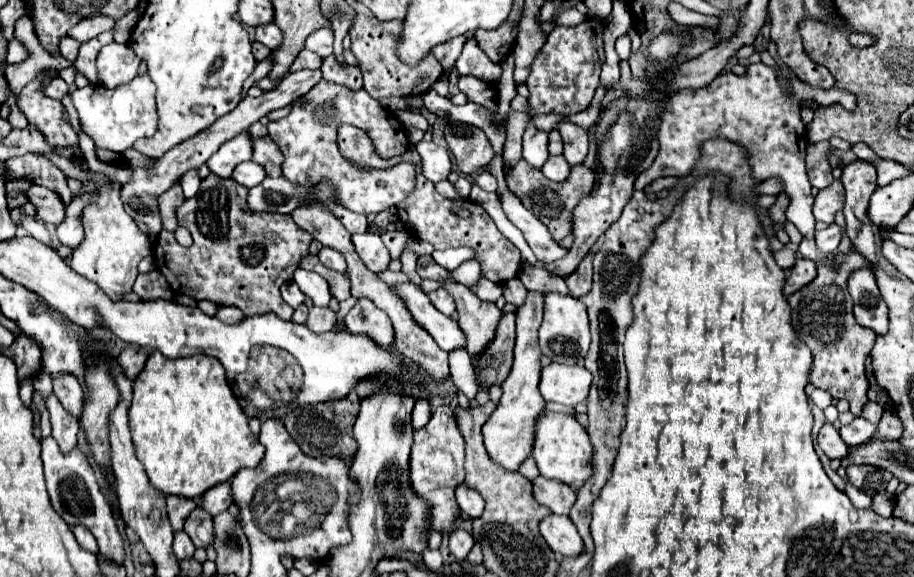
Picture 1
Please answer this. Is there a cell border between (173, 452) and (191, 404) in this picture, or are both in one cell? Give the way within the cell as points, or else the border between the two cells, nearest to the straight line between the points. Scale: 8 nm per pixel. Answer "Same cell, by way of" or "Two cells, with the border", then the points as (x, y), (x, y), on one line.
Same cell, by way of (183, 428)

